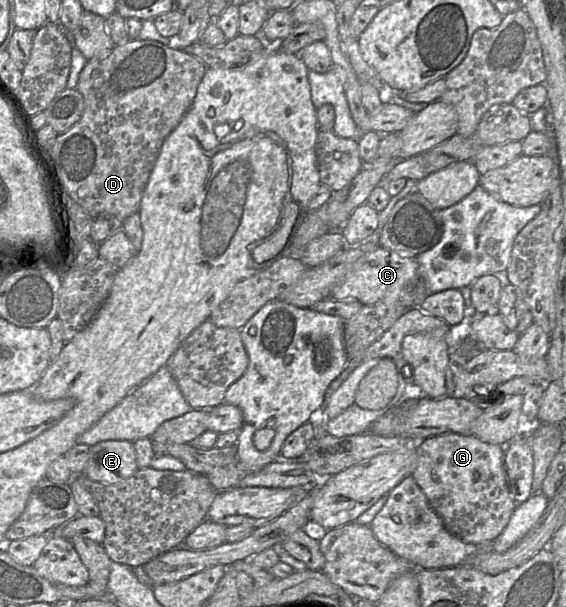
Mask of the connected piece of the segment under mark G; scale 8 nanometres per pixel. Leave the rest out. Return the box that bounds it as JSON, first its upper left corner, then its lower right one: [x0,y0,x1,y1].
[412,433,517,543]

